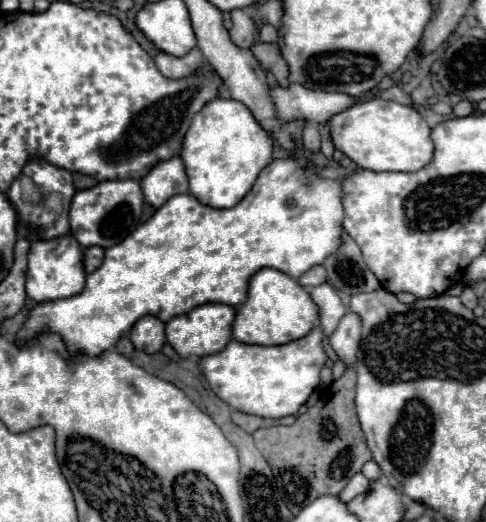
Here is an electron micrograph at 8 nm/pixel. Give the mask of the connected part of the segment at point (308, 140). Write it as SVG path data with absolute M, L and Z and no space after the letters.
M304 123L302 141L304 141L304 147L310 149L310 151L318 151L320 149L320 133L318 133L316 123Z

